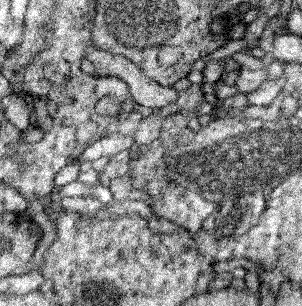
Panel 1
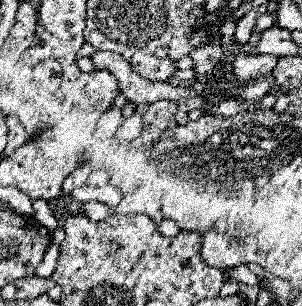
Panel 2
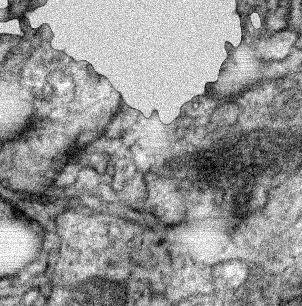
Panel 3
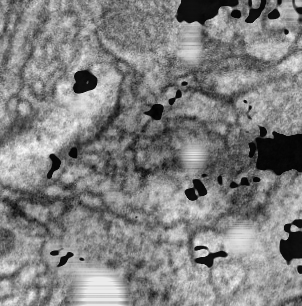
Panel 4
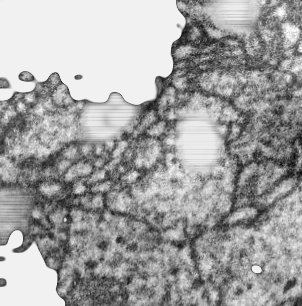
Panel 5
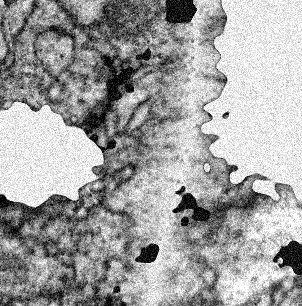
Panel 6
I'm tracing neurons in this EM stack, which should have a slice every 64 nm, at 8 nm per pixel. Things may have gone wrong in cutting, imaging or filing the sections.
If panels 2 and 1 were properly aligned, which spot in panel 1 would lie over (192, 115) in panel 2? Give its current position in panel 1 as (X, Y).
(201, 120)

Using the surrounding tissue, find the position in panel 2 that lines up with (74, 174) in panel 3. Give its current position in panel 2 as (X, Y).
(84, 178)

